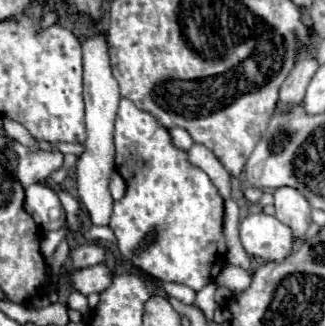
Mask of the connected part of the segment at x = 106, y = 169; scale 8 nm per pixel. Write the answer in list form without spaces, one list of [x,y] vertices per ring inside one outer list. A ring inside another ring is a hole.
[[[95,36],[83,42],[83,98],[87,114],[87,140],[85,150],[77,160],[77,192],[79,198],[95,226],[107,226],[113,214],[113,198],[109,192],[111,174],[115,174],[115,142],[113,142],[113,124],[119,106],[119,86],[109,68],[107,42],[103,36]]]

